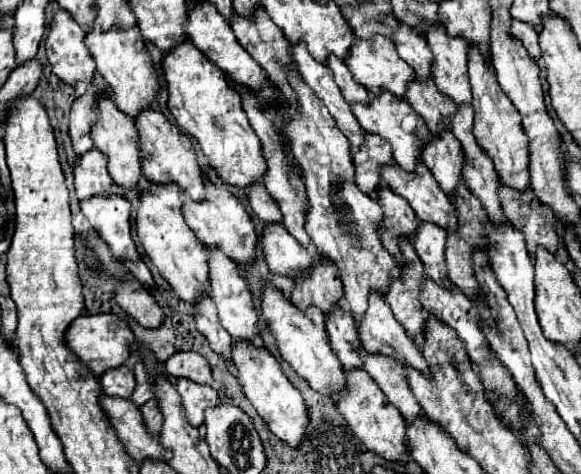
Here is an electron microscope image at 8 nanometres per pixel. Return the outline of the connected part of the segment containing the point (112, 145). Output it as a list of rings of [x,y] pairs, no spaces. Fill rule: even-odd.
[[[101,95],[97,99],[97,107],[99,107],[101,117],[95,123],[95,129],[91,133],[95,147],[107,155],[109,175],[111,175],[113,183],[123,189],[137,189],[137,183],[141,181],[143,173],[141,173],[141,163],[139,163],[139,133],[135,127],[135,119],[131,119],[129,115],[123,115],[115,107],[115,103],[111,103],[109,95]]]

